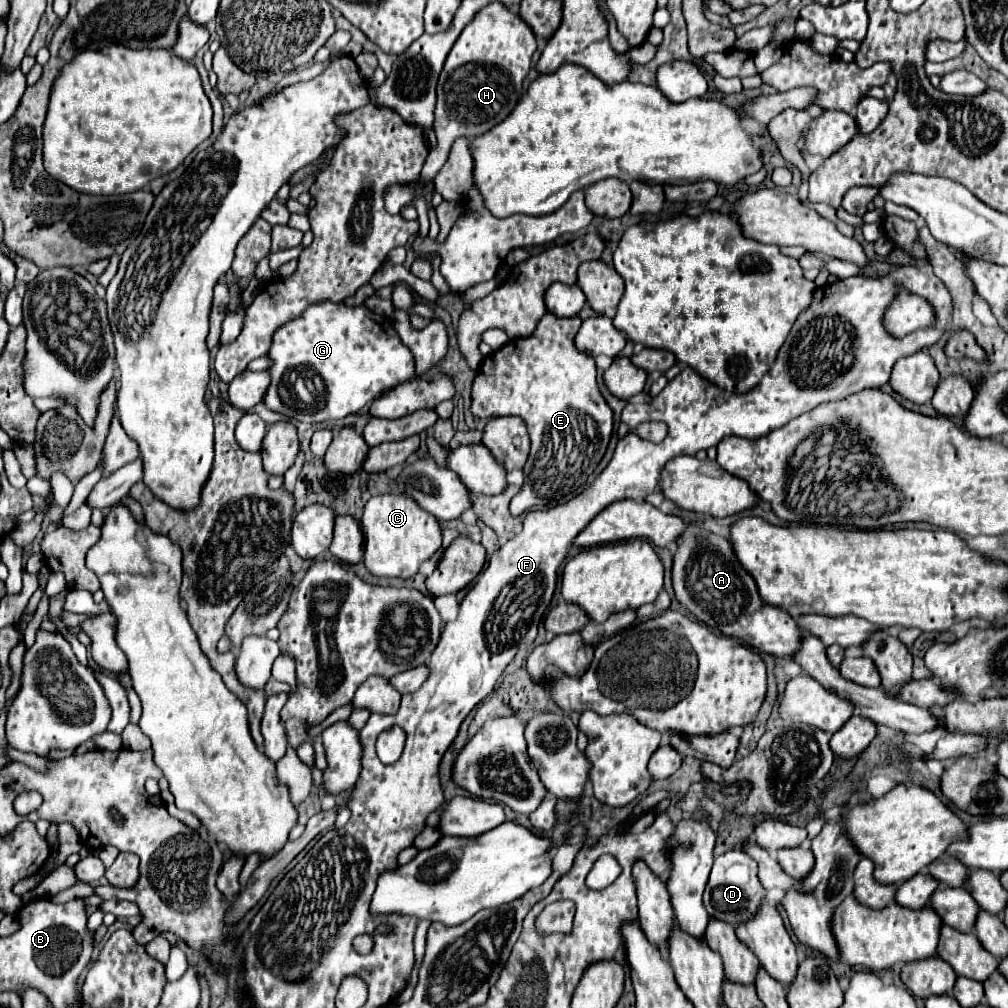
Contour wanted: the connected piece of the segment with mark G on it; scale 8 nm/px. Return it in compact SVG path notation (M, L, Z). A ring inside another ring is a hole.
M336 302L310 304L300 318L282 324L272 336L272 348L268 352L272 360L268 374L270 386L264 394L264 404L288 418L318 424L326 420L340 420L350 414L356 414L384 390L390 390L414 376L414 356L400 342L396 330L392 328L390 318L374 314L366 306L346 306ZM306 372L320 376L324 382L324 392L306 394L310 400L300 396L300 402L294 402L294 410L282 402L280 390L284 386L294 386L298 374L306 378Z

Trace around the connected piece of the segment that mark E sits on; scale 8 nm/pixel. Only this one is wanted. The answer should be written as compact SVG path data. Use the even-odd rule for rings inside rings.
M548 312L530 336L510 340L500 350L486 356L472 382L474 416L520 416L528 426L532 448L524 466L524 486L510 502L512 516L520 516L530 506L554 506L572 494L578 494L608 448L612 436L612 410L598 390L594 358L580 354L574 346L574 336L580 324L582 320L578 316L556 318ZM584 444L586 450L582 452L580 446Z

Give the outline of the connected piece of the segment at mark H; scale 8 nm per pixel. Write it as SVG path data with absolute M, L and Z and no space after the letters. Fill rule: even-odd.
M494 2L482 8L480 14L476 14L476 18L462 30L440 72L440 80L436 88L436 112L434 112L436 114L434 130L436 130L438 146L428 154L428 160L420 172L418 180L422 186L430 182L438 174L438 170L446 164L450 148L456 138L460 136L476 138L488 132L490 128L494 128L496 124L500 124L514 110L514 106L522 96L522 82L528 76L530 60L534 52L536 52L536 36L532 28L528 28L528 24L516 12L506 10L506 6L502 6L500 2Z

